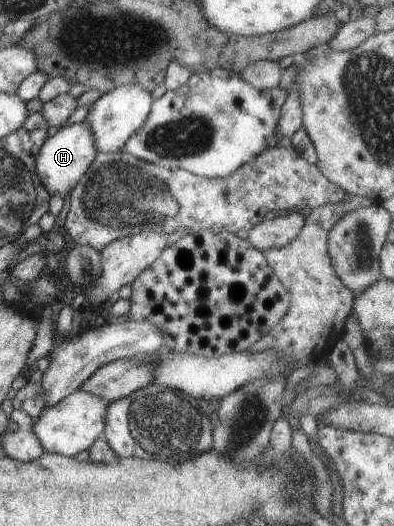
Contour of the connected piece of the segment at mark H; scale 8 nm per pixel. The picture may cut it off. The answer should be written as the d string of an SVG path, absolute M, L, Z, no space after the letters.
M86 120L64 126L44 141L40 147L38 156L34 162L34 170L38 177L38 182L44 186L44 190L48 192L48 196L59 196L64 198L70 189L74 188L78 179L88 170L88 166L94 156L96 156L96 148L94 148L94 136L90 132L90 126L86 124Z

